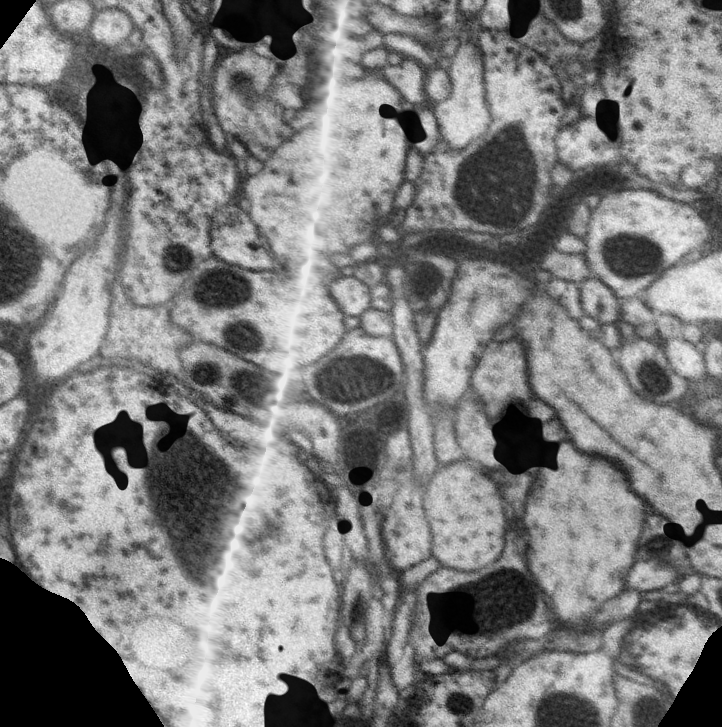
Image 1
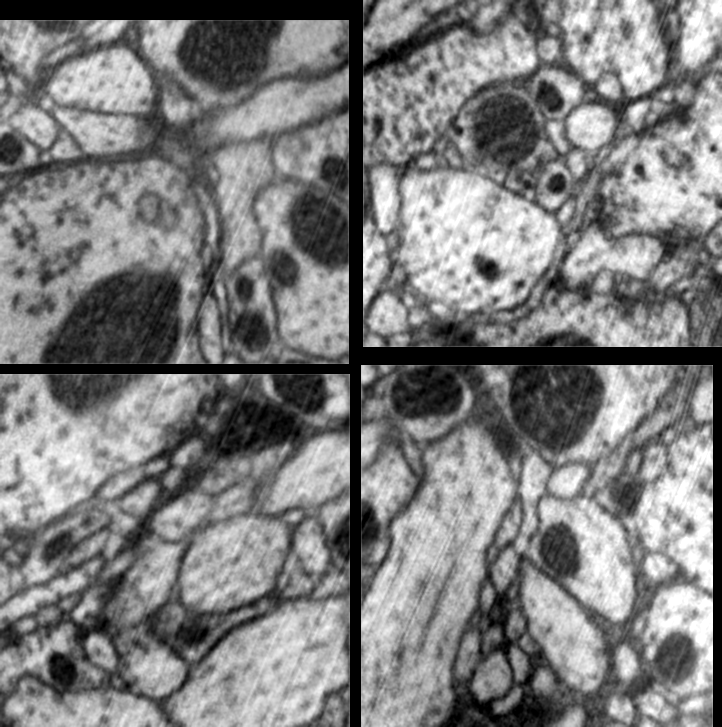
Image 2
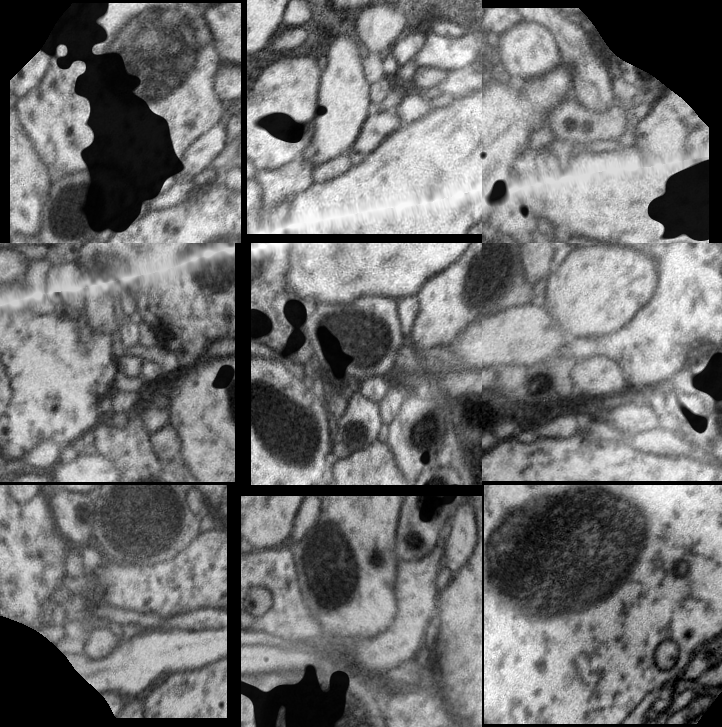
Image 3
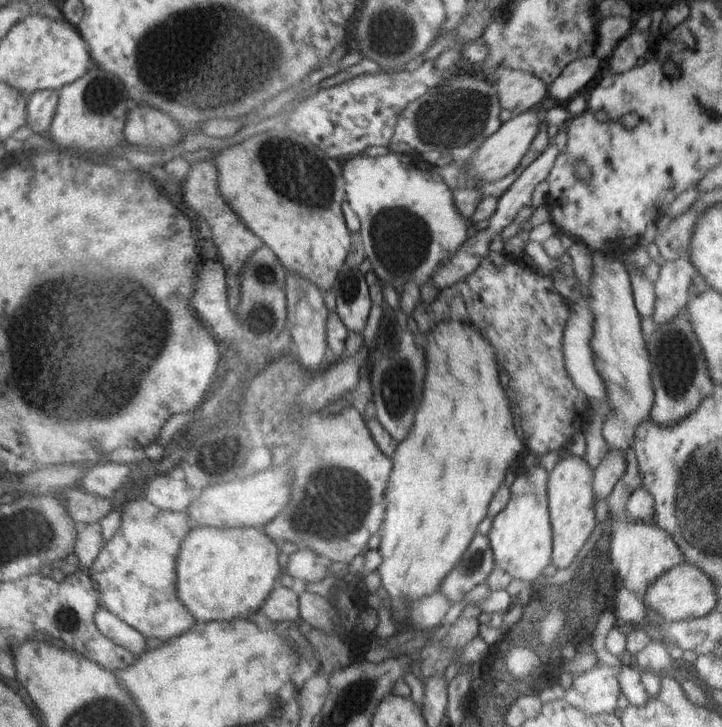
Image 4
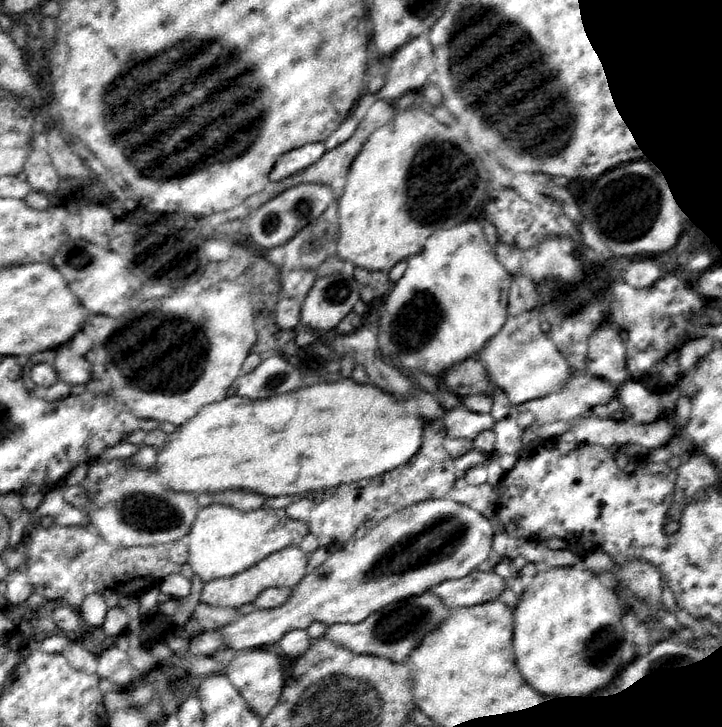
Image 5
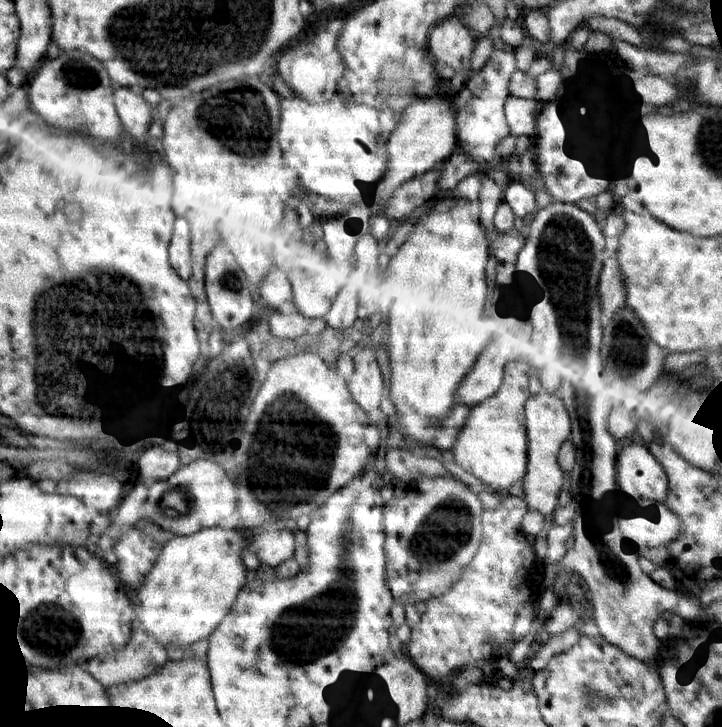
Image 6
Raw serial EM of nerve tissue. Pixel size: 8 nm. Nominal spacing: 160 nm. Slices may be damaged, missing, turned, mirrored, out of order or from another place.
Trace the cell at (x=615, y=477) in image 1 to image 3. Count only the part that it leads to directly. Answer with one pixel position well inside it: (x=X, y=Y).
(x=635, y=194)

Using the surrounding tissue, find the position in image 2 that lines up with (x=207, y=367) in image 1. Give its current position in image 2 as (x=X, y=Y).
(x=248, y=264)

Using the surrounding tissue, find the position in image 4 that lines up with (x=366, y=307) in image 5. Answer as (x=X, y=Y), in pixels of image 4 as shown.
(x=364, y=272)

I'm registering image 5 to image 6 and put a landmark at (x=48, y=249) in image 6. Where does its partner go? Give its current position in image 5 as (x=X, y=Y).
(x=246, y=34)

